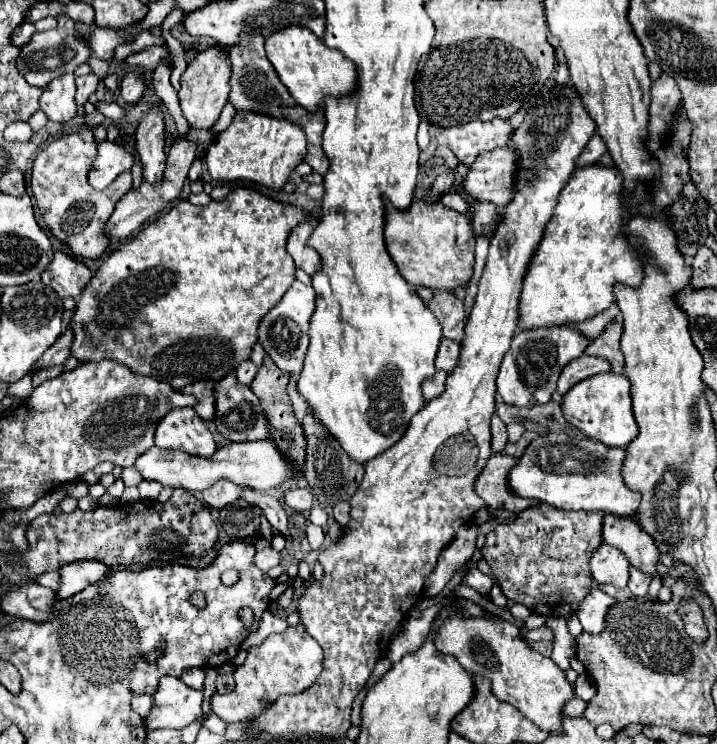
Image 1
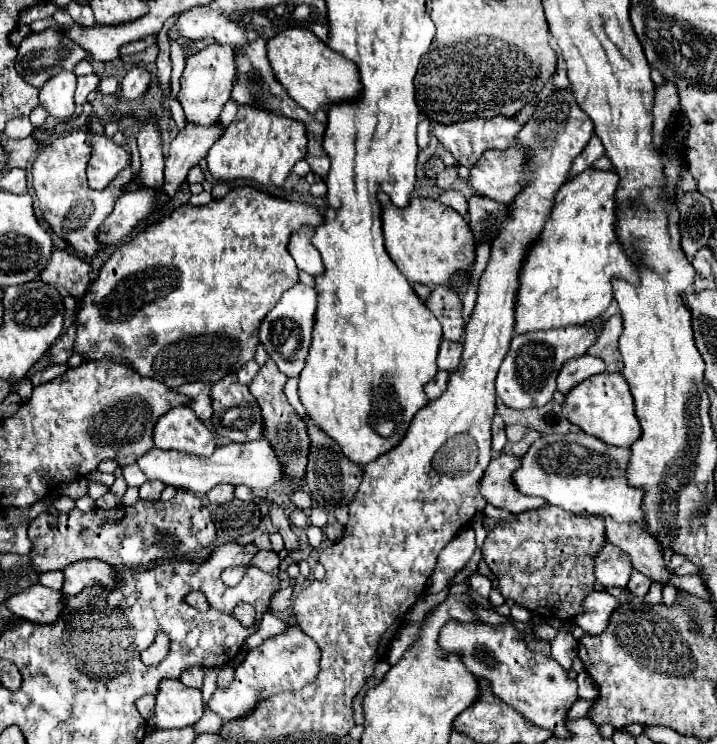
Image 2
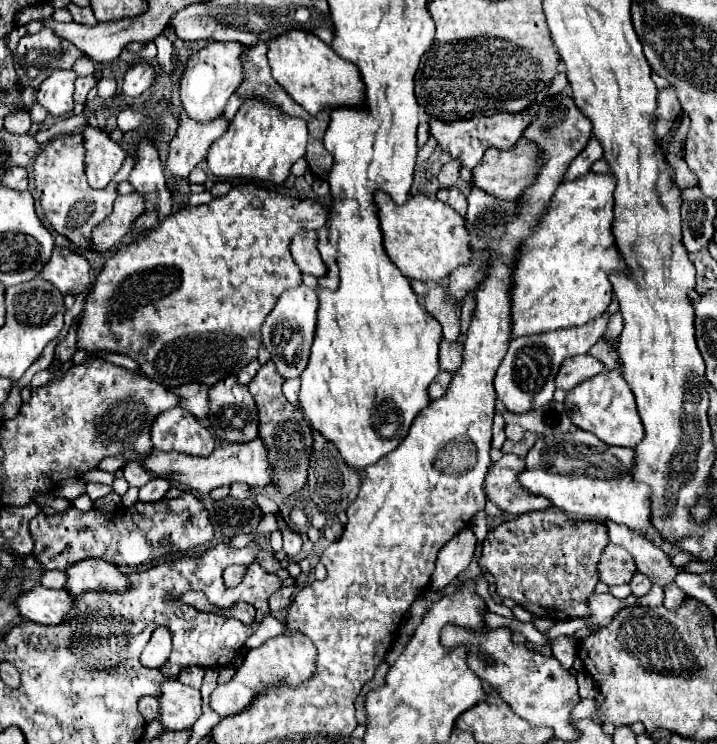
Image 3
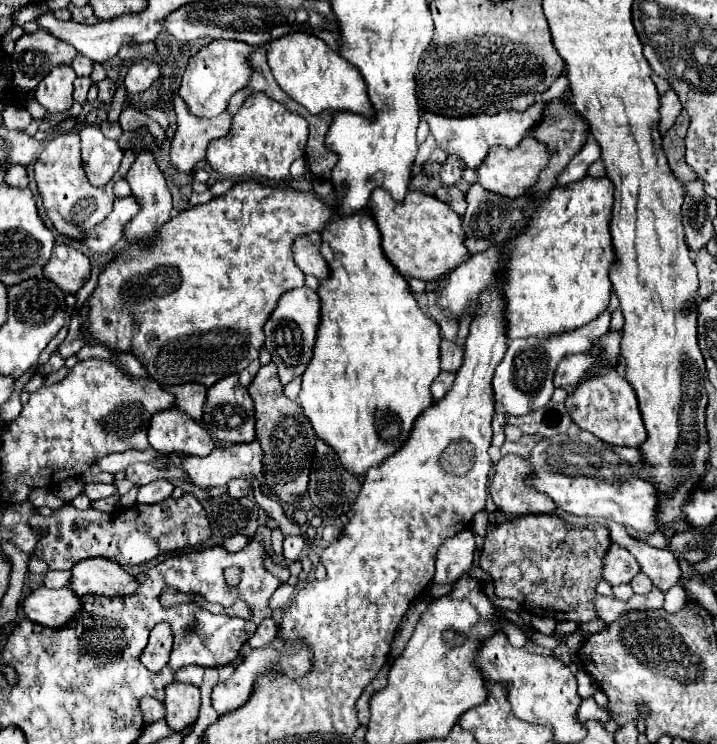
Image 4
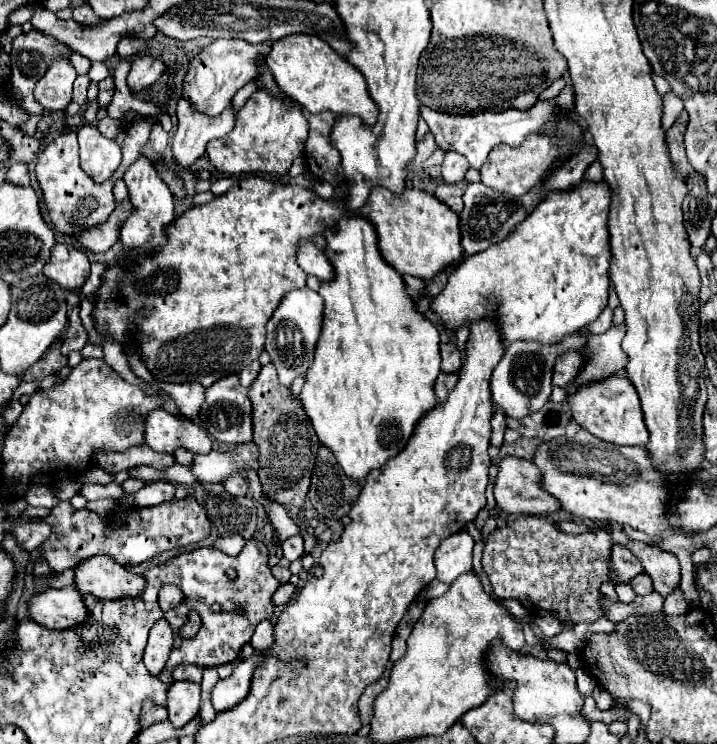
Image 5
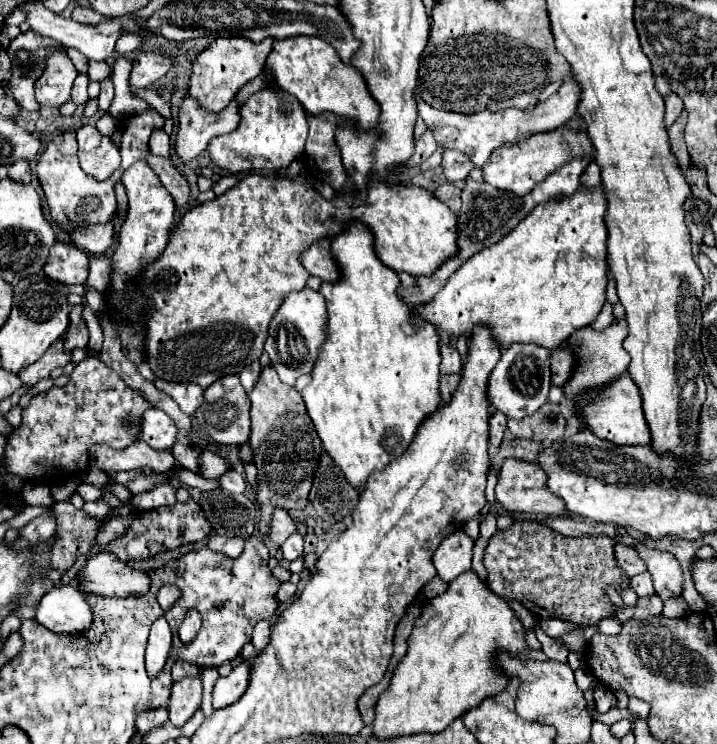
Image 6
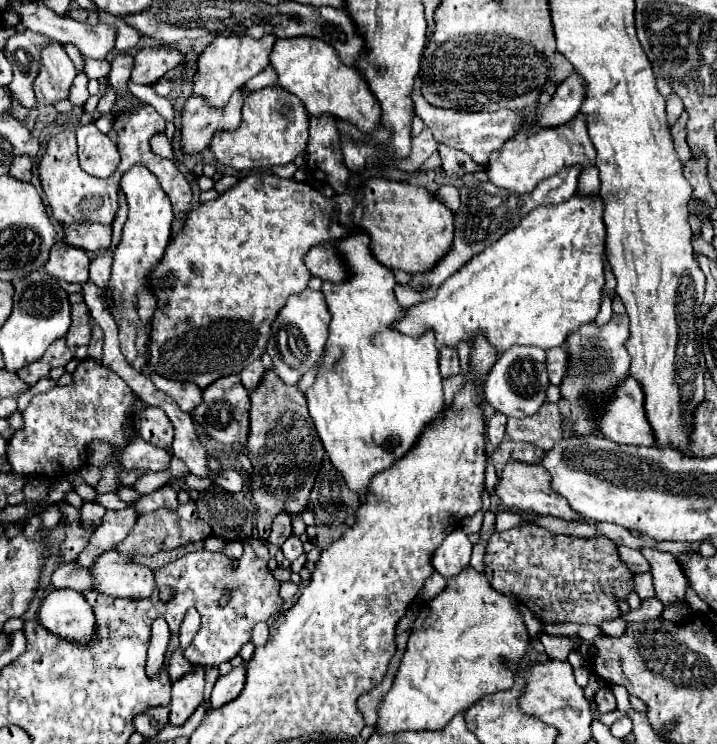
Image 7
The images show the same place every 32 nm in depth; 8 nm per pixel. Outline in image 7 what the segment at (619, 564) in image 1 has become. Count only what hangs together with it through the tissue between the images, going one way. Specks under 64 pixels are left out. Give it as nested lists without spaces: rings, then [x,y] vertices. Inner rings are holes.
[[[618,546],[618,554],[622,564],[632,572],[632,574],[640,574],[640,572],[648,572],[648,562],[644,560],[644,556],[638,550],[626,548],[626,546]]]

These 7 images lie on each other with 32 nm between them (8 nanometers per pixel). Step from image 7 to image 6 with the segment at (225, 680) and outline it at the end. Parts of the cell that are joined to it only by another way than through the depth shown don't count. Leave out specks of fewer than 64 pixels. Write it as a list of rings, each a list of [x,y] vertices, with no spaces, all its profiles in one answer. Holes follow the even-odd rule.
[[[242,660],[226,678],[218,678],[214,692],[212,692],[212,706],[216,710],[228,708],[236,700],[240,700],[248,688],[248,676],[250,676],[252,662]]]

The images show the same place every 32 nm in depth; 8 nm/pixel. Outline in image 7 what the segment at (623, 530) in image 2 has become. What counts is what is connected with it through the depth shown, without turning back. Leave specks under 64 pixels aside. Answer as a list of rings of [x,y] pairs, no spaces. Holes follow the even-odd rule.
[[[642,548],[640,552],[650,564],[650,574],[654,576],[656,596],[664,604],[676,602],[676,600],[684,600],[686,576],[684,576],[684,570],[678,564],[678,560],[672,554],[666,554],[666,552],[660,552],[660,550],[652,550],[652,548]]]

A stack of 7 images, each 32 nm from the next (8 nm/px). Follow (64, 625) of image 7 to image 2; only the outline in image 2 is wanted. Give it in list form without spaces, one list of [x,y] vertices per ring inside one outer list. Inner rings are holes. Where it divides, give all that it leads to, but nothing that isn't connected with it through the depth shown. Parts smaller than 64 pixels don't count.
[[[34,584],[10,594],[4,604],[18,618],[48,624],[54,622],[62,612],[64,596],[60,596],[60,590],[50,590],[46,586]]]

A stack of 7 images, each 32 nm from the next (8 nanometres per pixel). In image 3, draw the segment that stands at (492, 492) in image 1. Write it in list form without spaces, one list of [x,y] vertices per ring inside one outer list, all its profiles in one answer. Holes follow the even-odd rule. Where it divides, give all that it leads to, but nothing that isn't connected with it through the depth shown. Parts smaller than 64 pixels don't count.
[[[504,454],[498,462],[492,462],[484,480],[486,498],[500,510],[516,516],[552,506],[542,496],[528,496],[528,492],[516,484],[516,472],[520,472],[520,468],[524,468],[524,460],[514,454]]]

